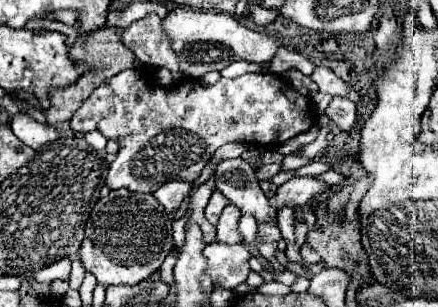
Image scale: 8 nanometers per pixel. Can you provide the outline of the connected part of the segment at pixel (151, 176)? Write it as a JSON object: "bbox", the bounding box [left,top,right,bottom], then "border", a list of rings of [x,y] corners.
{"bbox":[70,70,314,192],"border":[[[124,70],[104,80],[70,120],[74,132],[100,130],[106,138],[120,142],[120,150],[116,160],[110,164],[106,184],[112,190],[128,188],[132,192],[156,192],[164,182],[172,180],[194,182],[214,152],[226,142],[240,140],[258,146],[276,146],[298,136],[300,132],[306,132],[312,124],[314,116],[310,116],[310,100],[294,90],[290,82],[278,80],[278,76],[268,72],[244,74],[232,80],[220,78],[212,86],[200,84],[198,80],[186,80],[178,84],[178,88],[166,89],[148,84],[138,70]]]}

